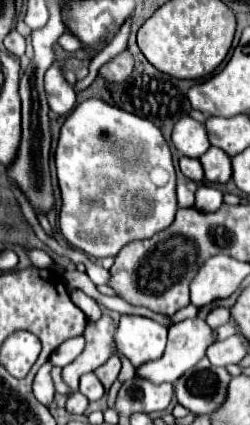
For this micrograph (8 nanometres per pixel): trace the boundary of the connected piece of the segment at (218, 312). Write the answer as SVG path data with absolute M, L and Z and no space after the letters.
M215 307L209 315L207 315L207 323L213 327L213 329L217 329L217 327L221 327L221 325L225 325L227 321L231 319L231 313L229 313L229 309L223 309L223 307Z

